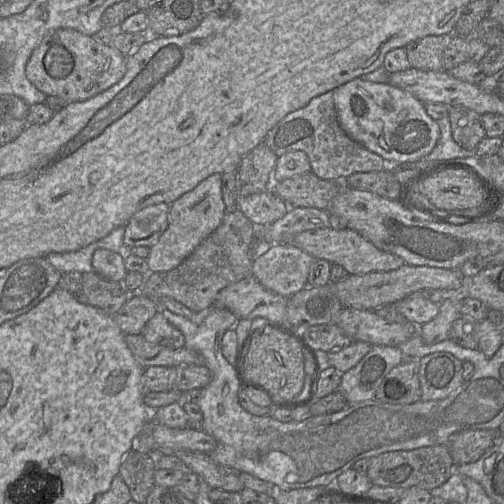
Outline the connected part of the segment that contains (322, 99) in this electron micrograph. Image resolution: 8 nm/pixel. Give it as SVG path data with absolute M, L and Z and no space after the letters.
M332 91L314 97L306 106L287 114L266 134L263 142L278 157L290 151L305 152L309 158L311 172L324 180L343 181L353 173L381 171L388 166L381 156L352 140L343 131L337 119Z

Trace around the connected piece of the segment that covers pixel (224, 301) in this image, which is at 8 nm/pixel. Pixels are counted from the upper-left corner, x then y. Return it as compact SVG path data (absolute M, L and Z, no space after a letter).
M252 275L223 288L213 306L230 310L238 318L266 318L268 321L285 321L288 298L275 294L262 286Z

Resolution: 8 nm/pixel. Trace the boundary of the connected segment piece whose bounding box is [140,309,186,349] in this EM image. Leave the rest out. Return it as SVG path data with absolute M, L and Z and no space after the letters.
M161 309L146 323L140 334L152 344L171 349L179 349L186 344L183 333L167 320Z

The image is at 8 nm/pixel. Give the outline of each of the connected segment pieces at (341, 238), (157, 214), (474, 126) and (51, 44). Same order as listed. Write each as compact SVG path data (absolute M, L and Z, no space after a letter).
M328 227L303 231L289 239L289 243L310 254L313 258L324 259L331 264L340 264L351 275L394 270L405 264L400 256L380 250L363 234L348 227L344 229Z
M159 203L136 212L126 224L125 248L154 246L169 224L170 205Z
M464 106L448 107L453 139L466 150L476 150L486 131L479 113Z
M61 28L49 32L29 57L27 79L47 96L57 96L69 103L89 99L114 84L126 73L126 56L113 46L94 40L77 30Z

